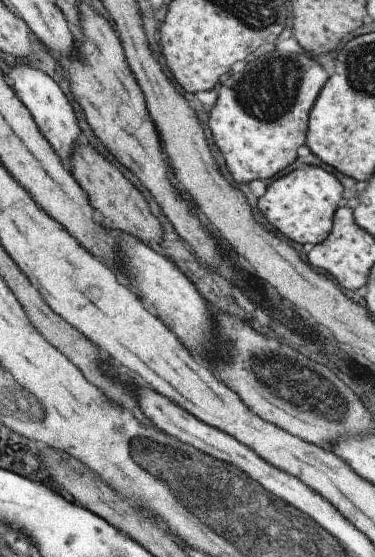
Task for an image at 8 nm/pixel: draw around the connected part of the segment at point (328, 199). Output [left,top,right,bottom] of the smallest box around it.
[258,165,344,244]

